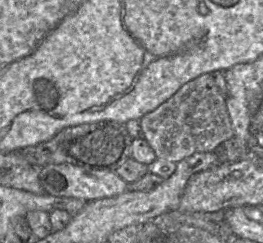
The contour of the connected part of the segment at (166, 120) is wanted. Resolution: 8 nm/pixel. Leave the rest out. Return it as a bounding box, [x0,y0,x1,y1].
[140,73,235,163]

